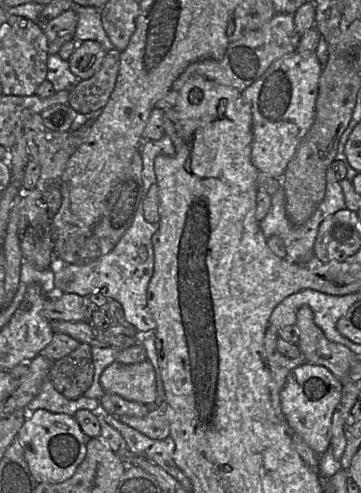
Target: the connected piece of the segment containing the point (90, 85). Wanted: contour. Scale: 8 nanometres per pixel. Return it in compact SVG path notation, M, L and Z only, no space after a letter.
M116 48L109 50L100 69L89 79L80 80L70 91L67 104L77 113L88 114L105 107L116 84L120 54Z

